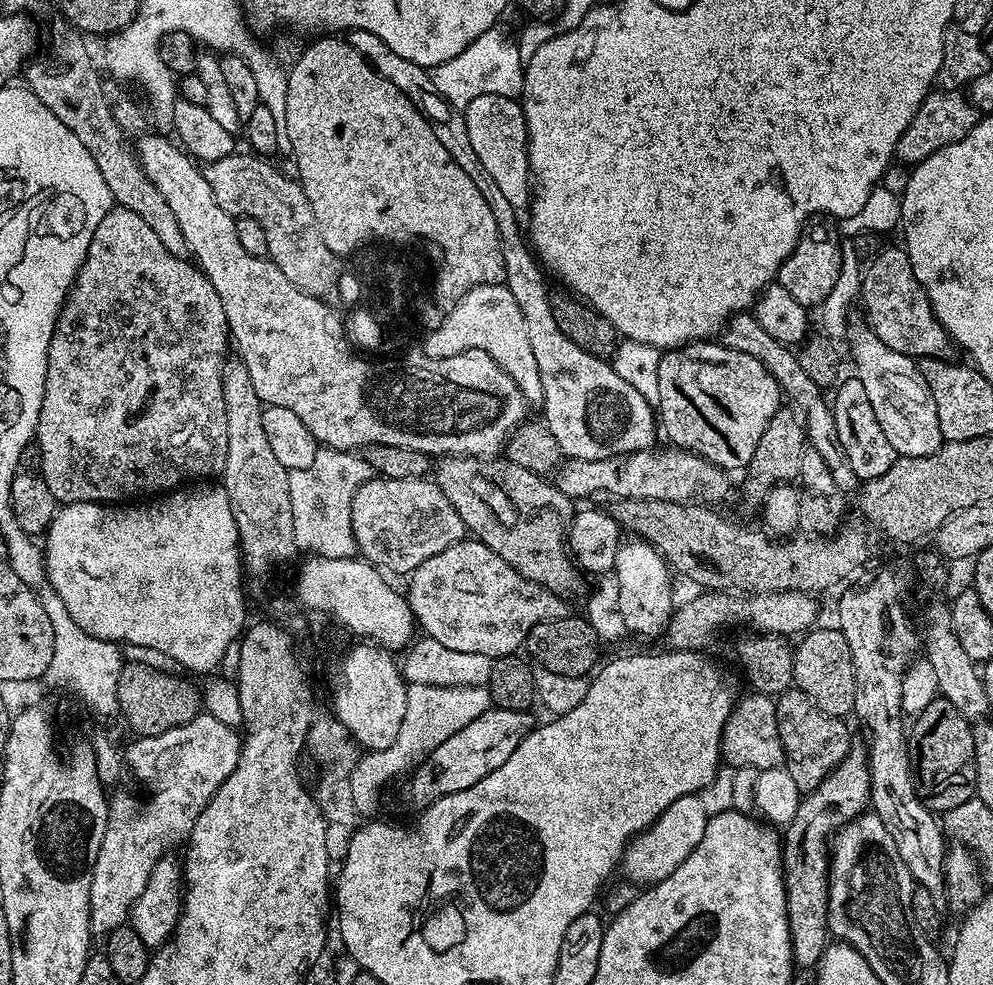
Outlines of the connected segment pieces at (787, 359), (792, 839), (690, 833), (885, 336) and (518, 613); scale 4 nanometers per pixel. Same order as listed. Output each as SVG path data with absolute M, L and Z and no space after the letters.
M748 310L736 312L727 317L724 327L718 333L718 340L725 348L750 354L766 366L768 373L778 382L781 393L787 399L788 396L792 399L790 401L791 407L798 413L804 425L807 443L814 450L818 450L818 454L822 454L826 466L830 466L837 489L843 490L843 488L852 487L855 489L858 481L846 454L842 450L842 442L838 442L838 426L834 426L829 401L822 389L803 372L799 355L789 345L778 342L778 338L770 338L770 334L766 334L766 330L762 330L762 322L758 322L755 314Z
M853 747L848 757L810 793L801 799L796 817L782 836L786 910L792 939L792 958L811 969L819 965L830 943L828 931L828 865L830 841L845 824L865 815L872 798L872 783L865 749Z
M699 795L683 796L670 802L670 806L666 806L662 815L645 832L632 837L632 841L625 848L622 861L622 872L624 868L625 874L628 875L625 877L637 886L651 886L674 874L674 870L678 870L678 866L682 866L682 862L690 858L698 842L702 842L708 818Z
M885 247L869 261L861 277L860 300L864 302L869 327L886 346L890 347L890 350L895 350L918 360L926 357L945 359L951 355L949 352L951 348L954 348L951 336L933 314L932 304L929 302L925 291L922 290L918 278L915 277L912 263L903 247Z
M465 538L454 546L426 558L410 574L406 604L416 612L429 612L432 616L456 616L456 640L454 647L463 653L487 653L488 656L510 656L519 653L525 647L530 630L542 622L565 615L565 601L549 588L527 580L518 570L514 570L490 546L475 538Z

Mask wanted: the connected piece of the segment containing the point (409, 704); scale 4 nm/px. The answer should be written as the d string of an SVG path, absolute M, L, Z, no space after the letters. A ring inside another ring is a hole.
M408 684L406 694L406 714L398 738L387 741L377 752L368 752L357 759L352 768L350 790L354 790L354 806L360 818L372 818L380 804L380 791L395 776L409 773L425 756L429 756L450 734L458 734L465 726L470 726L474 718L482 718L493 707L492 696L487 687L440 688L438 685Z

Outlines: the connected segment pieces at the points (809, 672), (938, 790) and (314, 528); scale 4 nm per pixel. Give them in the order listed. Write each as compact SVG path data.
M813 627L803 633L792 655L792 678L795 687L801 688L826 714L847 717L856 706L856 671L846 642L839 627Z
M938 698L934 702L930 702L930 706L926 706L926 710L922 710L920 716L915 717L913 726L910 728L910 755L912 758L912 775L916 778L916 792L920 795L920 800L926 805L930 811L937 814L943 814L954 810L954 806L962 806L962 802L973 799L976 796L976 776L975 776L975 748L974 748L974 738L973 738L973 725L969 720L960 713L958 706L954 706L954 702L945 700L943 698Z
M321 447L314 454L314 462L309 468L289 471L290 502L296 512L294 538L297 549L309 548L309 553L326 558L352 558L357 555L354 526L352 525L352 503L354 494L366 481L373 479L372 467L364 461L363 455L352 450Z

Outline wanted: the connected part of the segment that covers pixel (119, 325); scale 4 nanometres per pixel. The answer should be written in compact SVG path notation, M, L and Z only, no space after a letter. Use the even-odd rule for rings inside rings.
M114 206L106 214L106 218L98 222L98 230L94 230L94 238L90 238L90 250L86 250L86 258L78 270L76 281L68 290L60 316L56 319L56 329L50 338L46 386L34 437L35 447L40 447L39 475L44 477L46 486L50 486L50 494L54 494L61 505L91 500L124 502L129 498L144 498L149 494L167 494L189 482L196 482L201 478L216 478L223 473L228 447L222 370L230 352L230 333L226 310L222 310L222 298L218 298L218 290L214 290L212 283L204 277L195 263L187 264L188 262L183 256L170 254L170 250L162 246L158 234L154 234L154 230L150 230L150 226L146 226L146 222L142 222L142 218L134 214L134 210Z

